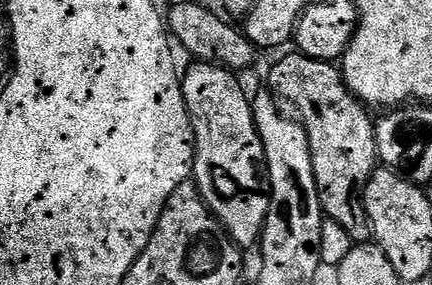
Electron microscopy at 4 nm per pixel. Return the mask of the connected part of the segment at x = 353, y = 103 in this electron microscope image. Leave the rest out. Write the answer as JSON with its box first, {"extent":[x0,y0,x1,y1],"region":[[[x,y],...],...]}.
{"extent":[267,52,377,243],"region":[[[284,52],[284,57],[268,71],[267,81],[284,102],[287,100],[296,109],[298,120],[303,122],[324,214],[336,221],[353,243],[370,242],[373,234],[363,206],[363,192],[377,168],[375,121],[367,114],[368,106],[354,97],[343,82],[338,64],[290,52]]]}

